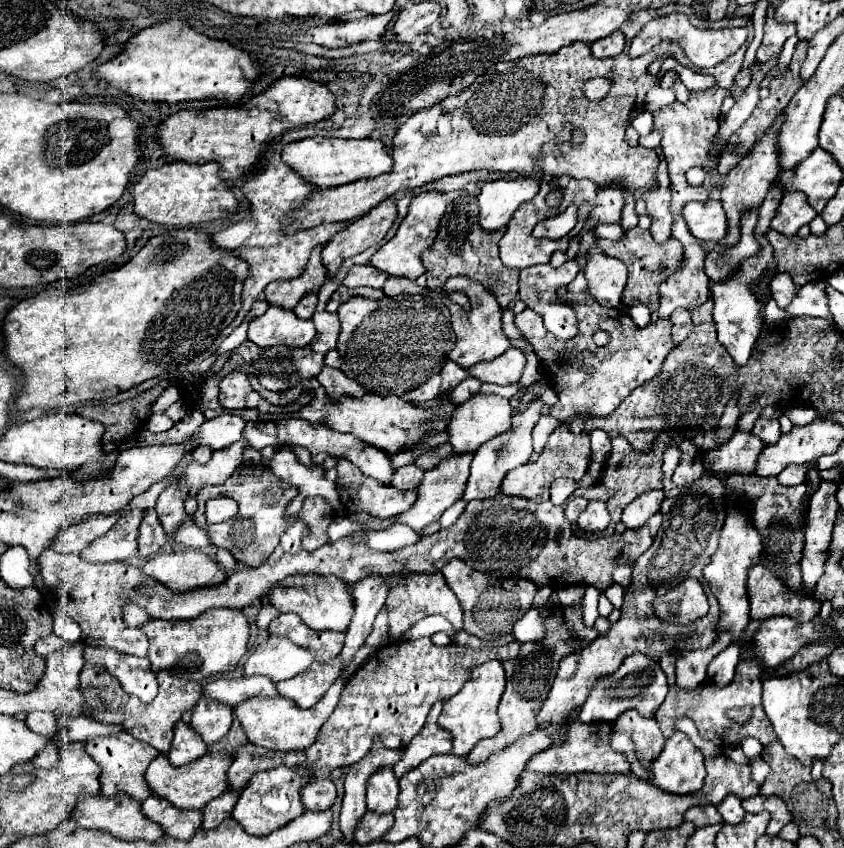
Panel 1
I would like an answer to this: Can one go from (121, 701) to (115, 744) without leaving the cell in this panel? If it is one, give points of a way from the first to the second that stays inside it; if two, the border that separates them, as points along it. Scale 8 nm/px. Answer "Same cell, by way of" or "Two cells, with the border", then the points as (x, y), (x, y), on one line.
Two cells, with the border (125, 731), (129, 732), (129, 734), (132, 734), (138, 741), (145, 742), (145, 744), (150, 744), (153, 748), (156, 748), (160, 752), (160, 755)

